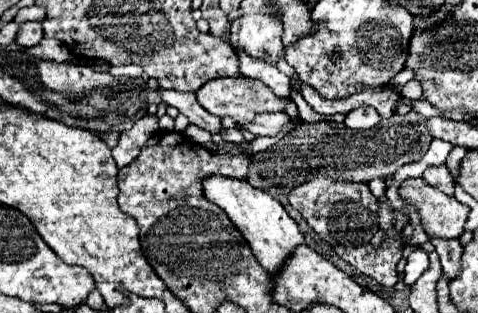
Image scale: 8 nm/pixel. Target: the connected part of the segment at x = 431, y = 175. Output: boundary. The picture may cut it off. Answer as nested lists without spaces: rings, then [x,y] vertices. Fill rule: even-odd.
[[[441,164],[441,166],[429,166],[429,168],[423,172],[423,178],[425,178],[431,186],[439,188],[439,190],[445,192],[445,194],[453,194],[453,190],[455,190],[453,176],[451,176],[451,172],[447,170],[445,164]]]

